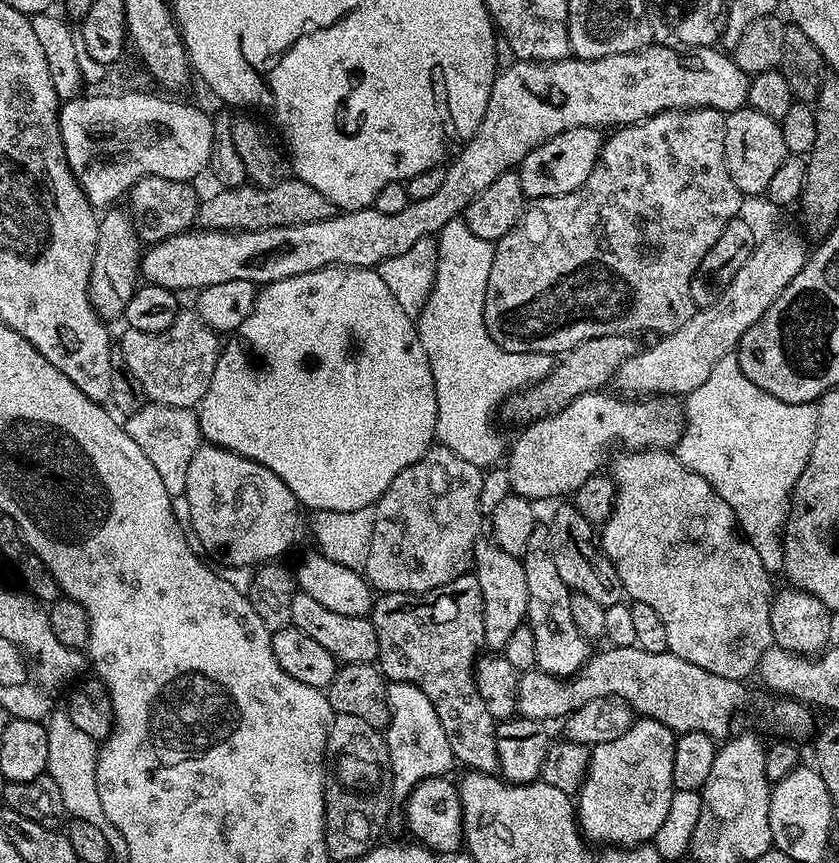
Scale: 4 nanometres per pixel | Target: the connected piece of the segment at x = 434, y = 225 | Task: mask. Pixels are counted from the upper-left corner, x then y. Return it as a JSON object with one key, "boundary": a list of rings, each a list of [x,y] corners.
{"boundary":[[[649,46],[641,48],[639,52],[631,52],[630,54],[614,54],[606,58],[594,58],[593,60],[577,60],[569,58],[566,60],[554,60],[551,62],[541,62],[539,60],[516,60],[509,68],[501,68],[496,73],[496,80],[492,83],[490,90],[490,102],[486,102],[486,114],[482,114],[482,122],[478,126],[478,130],[470,138],[470,142],[464,145],[459,152],[456,153],[454,159],[446,167],[446,179],[443,180],[441,188],[435,194],[430,194],[430,198],[422,198],[421,200],[413,200],[406,206],[406,210],[402,210],[398,214],[382,214],[375,206],[363,208],[362,210],[354,210],[353,212],[341,211],[339,214],[333,214],[330,218],[326,218],[322,222],[306,222],[298,226],[278,226],[277,228],[267,228],[266,230],[250,230],[249,232],[214,232],[211,230],[189,230],[166,238],[162,242],[151,245],[141,255],[139,260],[139,275],[143,277],[147,283],[157,284],[163,288],[168,288],[170,291],[177,294],[183,293],[183,288],[193,288],[199,290],[206,286],[218,286],[218,282],[234,282],[241,280],[242,282],[250,282],[257,286],[273,284],[282,278],[294,278],[298,274],[310,274],[314,270],[322,270],[323,268],[331,268],[339,266],[342,268],[370,268],[375,269],[377,265],[386,262],[387,259],[394,258],[396,255],[402,255],[406,250],[410,250],[416,242],[426,238],[427,236],[435,237],[444,227],[451,221],[463,217],[465,208],[470,206],[470,202],[474,202],[474,198],[478,194],[482,194],[482,190],[486,190],[486,186],[490,186],[490,182],[494,182],[504,172],[515,169],[526,158],[526,154],[530,154],[530,150],[534,150],[538,146],[542,146],[550,138],[554,138],[558,134],[562,134],[566,130],[574,130],[575,128],[594,128],[597,130],[611,129],[613,126],[627,126],[629,124],[639,124],[640,121],[648,119],[650,116],[657,116],[663,112],[671,112],[673,110],[683,110],[685,108],[713,108],[725,114],[745,107],[748,102],[748,81],[749,73],[743,70],[732,61],[731,55],[727,51],[721,50],[719,47],[661,47]]]}

